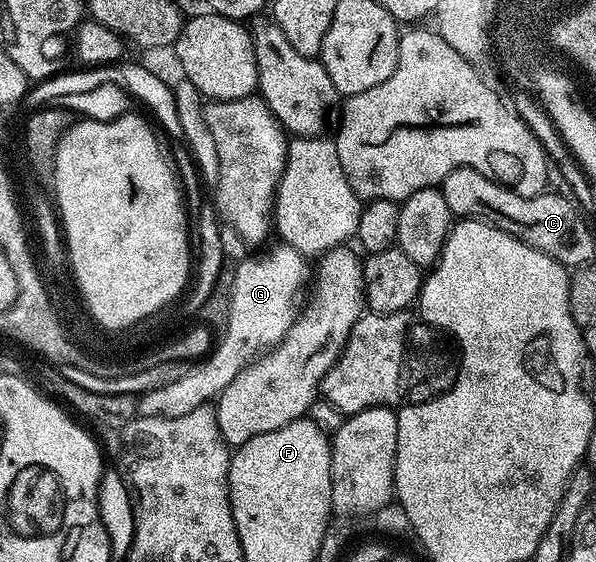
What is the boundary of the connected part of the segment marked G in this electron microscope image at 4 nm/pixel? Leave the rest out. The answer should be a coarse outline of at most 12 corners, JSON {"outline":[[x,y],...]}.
{"outline":[[303,254],[239,260],[227,330],[143,417],[213,402],[296,316]]}

